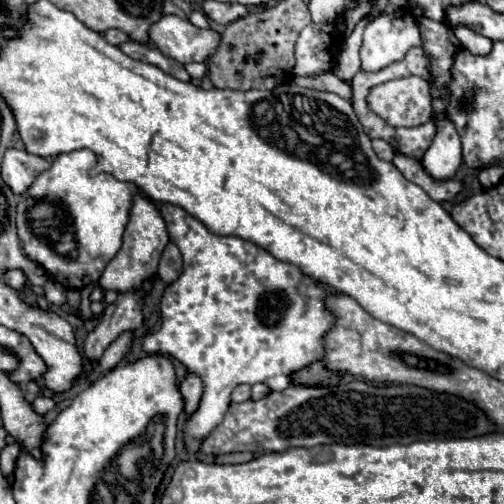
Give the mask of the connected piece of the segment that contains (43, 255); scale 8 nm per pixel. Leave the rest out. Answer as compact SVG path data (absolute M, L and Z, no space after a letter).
M80 149L72 153L62 153L54 159L52 167L38 175L32 187L20 195L18 203L18 237L24 253L44 267L50 279L58 281L66 289L84 289L88 283L98 281L106 263L118 253L122 245L122 233L128 223L128 211L134 193L138 193L134 183L124 183L110 173L92 173L96 165L96 155L90 149Z

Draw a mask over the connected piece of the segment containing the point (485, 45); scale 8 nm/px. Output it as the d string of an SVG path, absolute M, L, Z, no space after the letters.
M450 25L450 29L452 33L456 33L456 39L460 41L460 45L472 53L484 55L492 47L492 41L488 41L488 37L480 37L480 33L472 33L472 29L464 25Z

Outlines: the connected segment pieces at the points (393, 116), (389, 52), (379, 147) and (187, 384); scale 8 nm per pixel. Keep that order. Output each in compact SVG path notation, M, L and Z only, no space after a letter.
M402 77L374 87L368 95L370 109L394 127L416 127L432 115L432 93L422 77Z
M398 9L396 13L380 13L366 25L366 31L364 31L364 43L360 49L362 69L372 71L372 73L382 71L390 63L404 59L408 49L416 47L416 45L422 45L420 29L418 29L418 25L408 9Z
M372 139L372 147L374 147L374 151L376 151L376 155L378 155L380 159L384 159L384 161L392 161L392 157L394 157L394 149L392 149L384 139Z
M188 371L186 377L182 379L180 383L180 393L182 397L186 399L186 407L184 407L184 413L186 417L192 417L192 413L198 409L200 405L200 397L204 393L204 383L200 381L200 377L196 377L196 373Z

